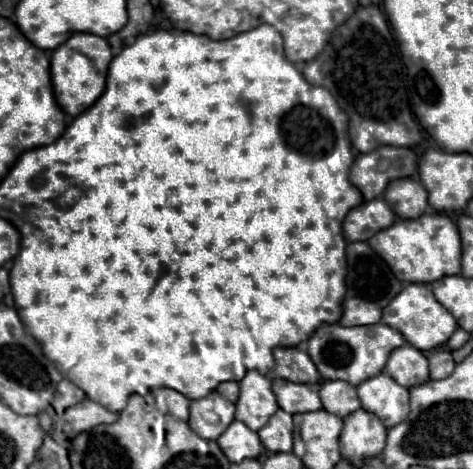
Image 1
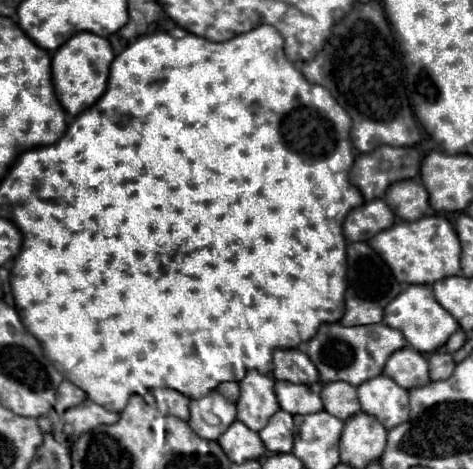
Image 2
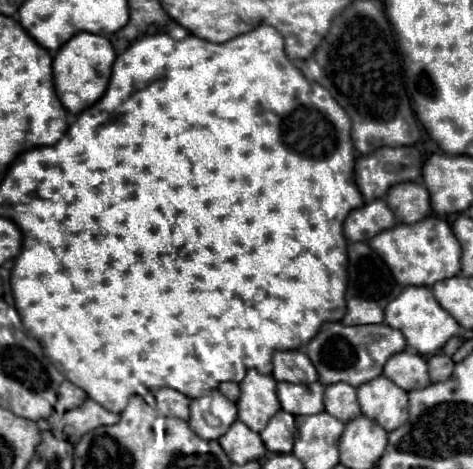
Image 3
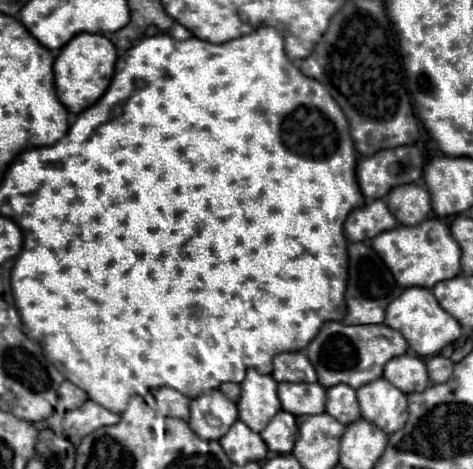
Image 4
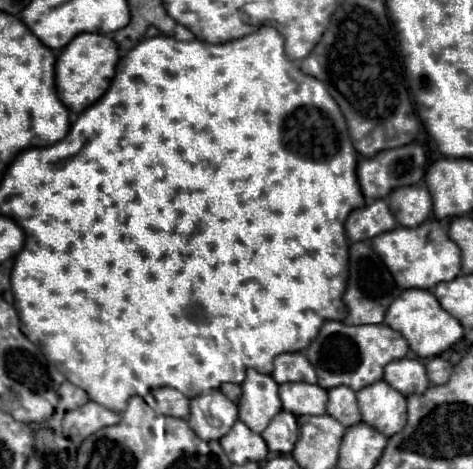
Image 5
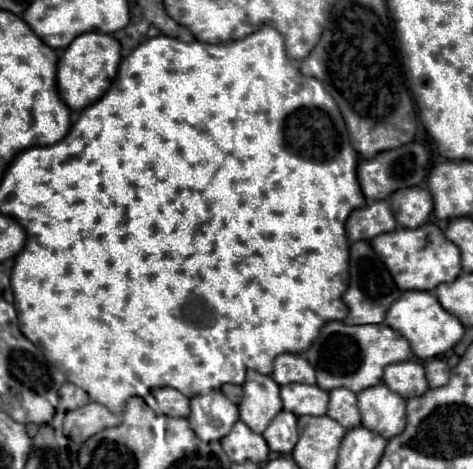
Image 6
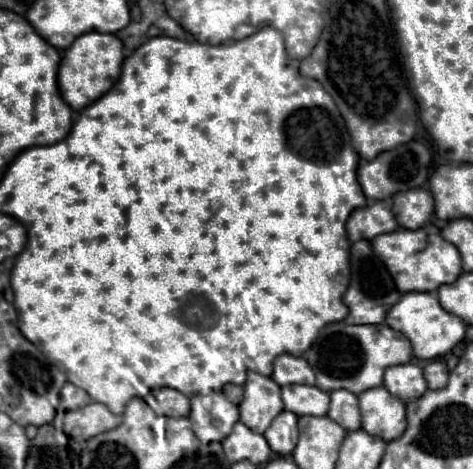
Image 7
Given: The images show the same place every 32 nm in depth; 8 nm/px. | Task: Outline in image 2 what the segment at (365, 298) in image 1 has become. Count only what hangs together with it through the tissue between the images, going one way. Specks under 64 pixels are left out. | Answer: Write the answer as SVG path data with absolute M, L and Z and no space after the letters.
M354 242L348 244L348 290L346 290L346 312L340 320L344 326L358 326L358 324L378 324L382 320L384 306L392 302L400 294L400 284L392 276L390 268L384 260L366 244Z

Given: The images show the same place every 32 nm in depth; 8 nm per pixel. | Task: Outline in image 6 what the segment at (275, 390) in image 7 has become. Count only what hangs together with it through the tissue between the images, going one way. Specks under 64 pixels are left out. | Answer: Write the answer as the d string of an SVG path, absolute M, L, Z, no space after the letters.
M248 370L242 388L244 396L238 404L240 420L248 424L250 430L262 434L264 428L268 428L268 424L272 422L272 418L282 410L280 386L272 380L272 376Z

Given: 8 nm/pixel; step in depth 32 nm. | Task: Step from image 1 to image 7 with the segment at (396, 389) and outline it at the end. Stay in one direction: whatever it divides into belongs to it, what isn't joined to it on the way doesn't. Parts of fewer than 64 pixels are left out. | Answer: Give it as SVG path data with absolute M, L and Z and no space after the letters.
M384 386L364 390L358 394L358 404L362 412L362 428L380 436L382 440L394 440L406 428L406 404L390 394Z

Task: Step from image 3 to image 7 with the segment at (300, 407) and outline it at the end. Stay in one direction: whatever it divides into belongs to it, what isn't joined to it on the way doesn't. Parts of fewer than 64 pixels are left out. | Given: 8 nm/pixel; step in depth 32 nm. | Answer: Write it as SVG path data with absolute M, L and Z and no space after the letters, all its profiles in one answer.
M290 384L290 386L282 386L282 400L284 400L284 410L294 412L296 416L304 416L304 414L324 416L328 412L330 394L316 386Z

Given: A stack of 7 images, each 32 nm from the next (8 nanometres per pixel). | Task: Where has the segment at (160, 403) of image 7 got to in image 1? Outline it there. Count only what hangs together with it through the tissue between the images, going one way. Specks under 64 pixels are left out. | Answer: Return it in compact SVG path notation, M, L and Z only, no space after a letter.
M158 388L158 390L154 390L154 395L150 391L144 396L146 403L153 402L154 398L156 398L156 408L162 414L170 414L176 420L182 420L182 422L188 420L190 400L184 394L180 394L180 392L172 390L172 388Z

